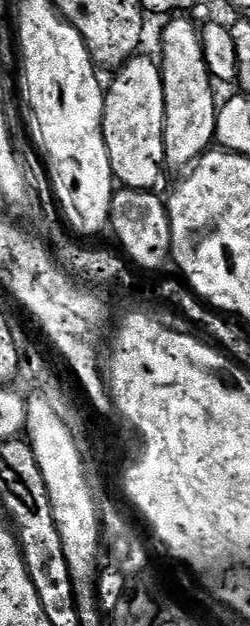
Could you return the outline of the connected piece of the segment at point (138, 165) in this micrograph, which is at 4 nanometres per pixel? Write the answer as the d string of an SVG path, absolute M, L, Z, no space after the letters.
M136 54L114 73L115 81L108 83L103 97L103 137L105 150L109 150L111 175L124 188L145 190L158 189L159 179L165 173L165 90L160 65L144 54Z

